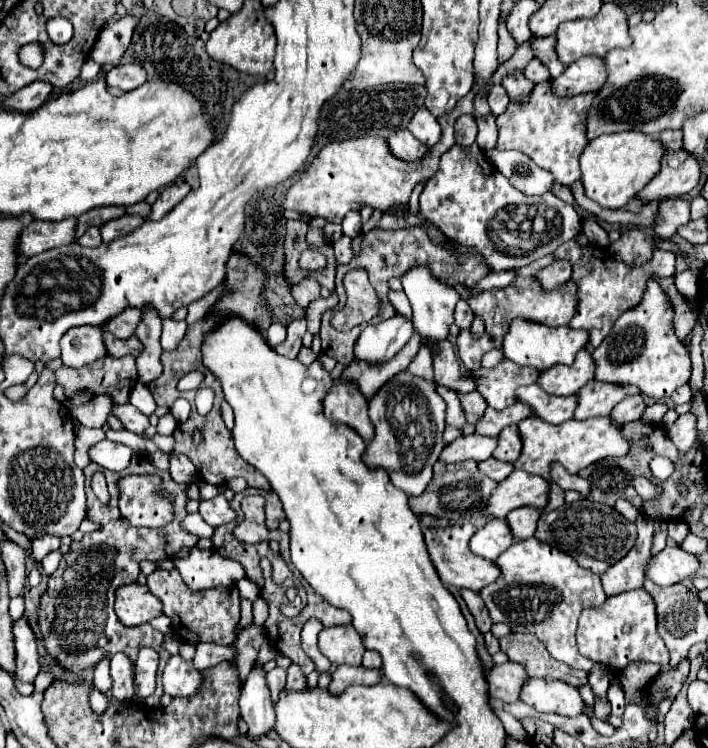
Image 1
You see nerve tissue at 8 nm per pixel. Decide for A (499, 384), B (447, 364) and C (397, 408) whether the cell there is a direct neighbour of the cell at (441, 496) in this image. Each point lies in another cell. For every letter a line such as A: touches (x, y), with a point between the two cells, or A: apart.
A: apart
B: apart
C: touches (428, 483)

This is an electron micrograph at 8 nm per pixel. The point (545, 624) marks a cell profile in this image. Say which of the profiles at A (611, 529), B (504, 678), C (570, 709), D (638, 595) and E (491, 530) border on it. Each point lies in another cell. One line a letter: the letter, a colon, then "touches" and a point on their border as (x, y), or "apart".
A: touches (566, 553)
B: apart
C: apart
D: touches (576, 631)
E: touches (505, 550)

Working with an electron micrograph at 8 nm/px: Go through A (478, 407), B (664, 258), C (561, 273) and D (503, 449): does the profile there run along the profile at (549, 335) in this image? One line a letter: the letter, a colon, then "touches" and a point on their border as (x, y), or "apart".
A: apart
B: touches (582, 329)
C: apart
D: apart

